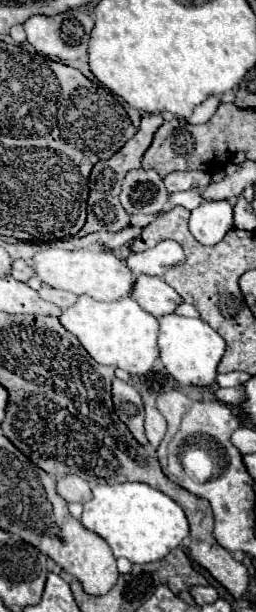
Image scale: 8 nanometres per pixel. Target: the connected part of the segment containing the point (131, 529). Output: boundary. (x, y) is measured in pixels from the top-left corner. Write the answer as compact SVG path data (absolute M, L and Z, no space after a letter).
M147 483L97 485L93 499L83 505L81 525L103 537L113 549L115 559L125 557L131 563L149 563L163 559L171 549L179 547L189 535L189 525L183 509L159 489Z

